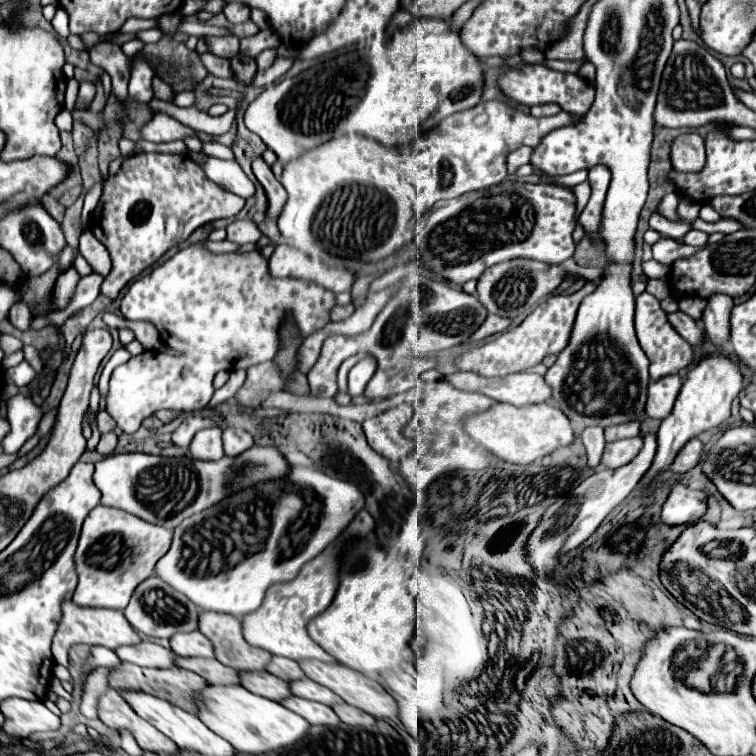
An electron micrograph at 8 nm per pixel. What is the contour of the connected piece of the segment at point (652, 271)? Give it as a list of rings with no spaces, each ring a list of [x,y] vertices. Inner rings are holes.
[[[651,259],[651,261],[643,263],[643,271],[645,271],[645,275],[649,279],[663,279],[663,281],[667,281],[669,273],[671,273],[671,267],[669,265],[661,265],[661,263]]]

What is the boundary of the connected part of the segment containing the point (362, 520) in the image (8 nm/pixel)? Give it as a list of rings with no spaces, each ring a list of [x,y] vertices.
[[[361,509],[355,515],[355,519],[351,521],[351,525],[345,529],[345,533],[335,543],[331,543],[327,549],[323,549],[323,553],[319,553],[317,557],[307,561],[307,565],[299,571],[299,577],[295,577],[295,581],[283,581],[283,583],[267,589],[267,597],[263,599],[263,605],[255,613],[249,613],[247,617],[243,617],[243,621],[241,621],[243,637],[249,641],[249,645],[261,647],[261,649],[269,651],[271,655],[289,657],[293,661],[319,659],[325,663],[335,663],[335,659],[329,653],[325,653],[307,635],[307,623],[313,617],[317,617],[321,611],[325,611],[337,593],[343,543],[349,537],[355,537],[355,539],[367,537],[373,529],[375,529],[373,517],[367,513],[367,509]]]

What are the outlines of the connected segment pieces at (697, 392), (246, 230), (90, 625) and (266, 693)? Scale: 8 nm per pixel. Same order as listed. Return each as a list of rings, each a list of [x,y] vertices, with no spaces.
[[[709,353],[703,355],[701,361],[697,363],[695,369],[689,369],[689,373],[683,379],[683,387],[679,391],[679,397],[669,413],[669,417],[663,419],[659,431],[657,431],[657,455],[655,461],[651,465],[651,469],[647,471],[647,475],[641,479],[641,485],[649,483],[653,475],[657,475],[659,471],[667,469],[671,465],[671,461],[675,459],[675,455],[679,453],[679,449],[693,437],[697,437],[699,433],[719,427],[725,419],[729,419],[731,415],[731,403],[733,399],[739,395],[739,391],[743,389],[743,375],[737,367],[737,363],[733,363],[727,355],[721,353]]]
[[[245,219],[245,221],[233,221],[227,225],[227,239],[239,245],[255,243],[259,237],[261,237],[261,231],[253,221]]]
[[[71,599],[63,601],[63,617],[59,621],[59,629],[53,637],[53,659],[59,665],[67,665],[67,653],[71,645],[85,643],[85,645],[103,645],[107,649],[117,649],[119,645],[135,645],[139,643],[137,631],[129,625],[125,615],[115,609],[83,609],[81,605],[73,605]]]
[[[251,671],[251,673],[239,673],[239,681],[241,685],[261,697],[273,699],[273,701],[281,701],[283,697],[289,697],[291,691],[287,687],[287,681],[267,673],[267,671]]]

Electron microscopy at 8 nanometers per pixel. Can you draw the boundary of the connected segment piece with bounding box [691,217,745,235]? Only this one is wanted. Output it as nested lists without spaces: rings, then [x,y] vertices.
[[[723,217],[723,219],[719,219],[717,223],[705,223],[705,221],[697,219],[697,221],[691,225],[691,229],[705,231],[707,235],[711,235],[711,233],[723,233],[723,235],[729,235],[729,233],[735,233],[735,231],[739,231],[739,229],[745,229],[745,227],[743,227],[739,221],[735,221],[735,219]]]

